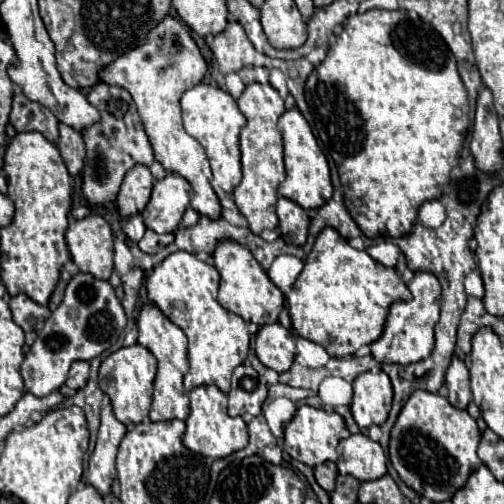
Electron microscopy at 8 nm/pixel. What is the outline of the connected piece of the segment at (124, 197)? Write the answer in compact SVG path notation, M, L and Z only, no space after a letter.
M135 166L125 174L117 196L117 210L121 218L133 218L133 214L141 214L149 202L153 190L153 178L147 166Z

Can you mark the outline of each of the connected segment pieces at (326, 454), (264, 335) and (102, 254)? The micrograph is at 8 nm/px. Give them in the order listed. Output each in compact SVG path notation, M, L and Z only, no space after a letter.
M305 404L285 426L285 450L293 460L303 462L307 466L317 466L327 460L335 462L339 458L339 442L347 436L349 430L345 428L345 422L337 412L327 412L323 408L313 408Z
M279 322L261 326L255 338L255 354L267 368L285 372L295 360L295 338Z
M89 214L73 222L65 232L65 240L81 272L109 280L113 272L113 236L109 224L101 216Z

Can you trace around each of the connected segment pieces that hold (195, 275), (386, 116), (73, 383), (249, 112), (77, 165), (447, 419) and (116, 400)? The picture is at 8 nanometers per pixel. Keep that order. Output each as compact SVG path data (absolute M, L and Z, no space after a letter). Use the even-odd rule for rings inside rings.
M175 252L157 264L147 278L147 296L161 312L175 322L189 338L189 372L185 374L185 390L203 384L215 384L219 390L229 392L233 370L245 362L249 352L249 332L245 322L225 310L217 302L219 272L197 260L189 252Z
M375 8L349 16L335 44L329 46L327 58L307 78L305 100L319 140L335 160L341 184L345 184L345 206L361 232L367 238L405 236L415 224L419 206L425 200L441 198L471 124L467 90L441 34L405 10ZM355 198L361 206L353 206Z
M73 362L69 376L67 376L67 386L77 390L77 388L85 386L87 378L89 378L89 362Z
M249 84L241 98L237 100L241 114L247 118L247 124L241 128L241 166L243 166L243 180L233 190L235 204L239 212L247 218L249 228L253 234L261 234L263 230L277 228L277 186L285 180L285 166L283 166L283 140L281 132L277 130L277 120L285 112L283 98L271 84Z
M59 124L59 140L57 148L61 150L61 156L67 164L67 170L77 176L83 168L83 156L85 156L85 142L79 130L73 130L71 126Z
M415 390L401 408L399 418L391 430L389 458L399 478L409 488L427 500L441 502L451 500L453 494L465 484L467 476L481 466L477 456L479 440L481 432L467 410L451 406L451 402L441 394Z
M127 346L127 348L119 348L117 352L109 354L99 368L99 386L101 390L111 398L111 406L115 412L115 418L119 422L127 424L139 424L141 420L147 418L149 408L151 408L151 396L153 396L153 380L155 380L155 372L157 372L157 360L155 356L139 346Z

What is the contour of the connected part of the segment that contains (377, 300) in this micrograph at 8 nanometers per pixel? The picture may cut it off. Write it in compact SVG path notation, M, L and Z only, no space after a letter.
M325 228L319 232L313 250L305 258L303 272L287 294L287 308L301 338L321 344L329 356L351 356L381 336L389 306L409 298L411 292L393 268L381 266L365 250L351 248L335 228Z

